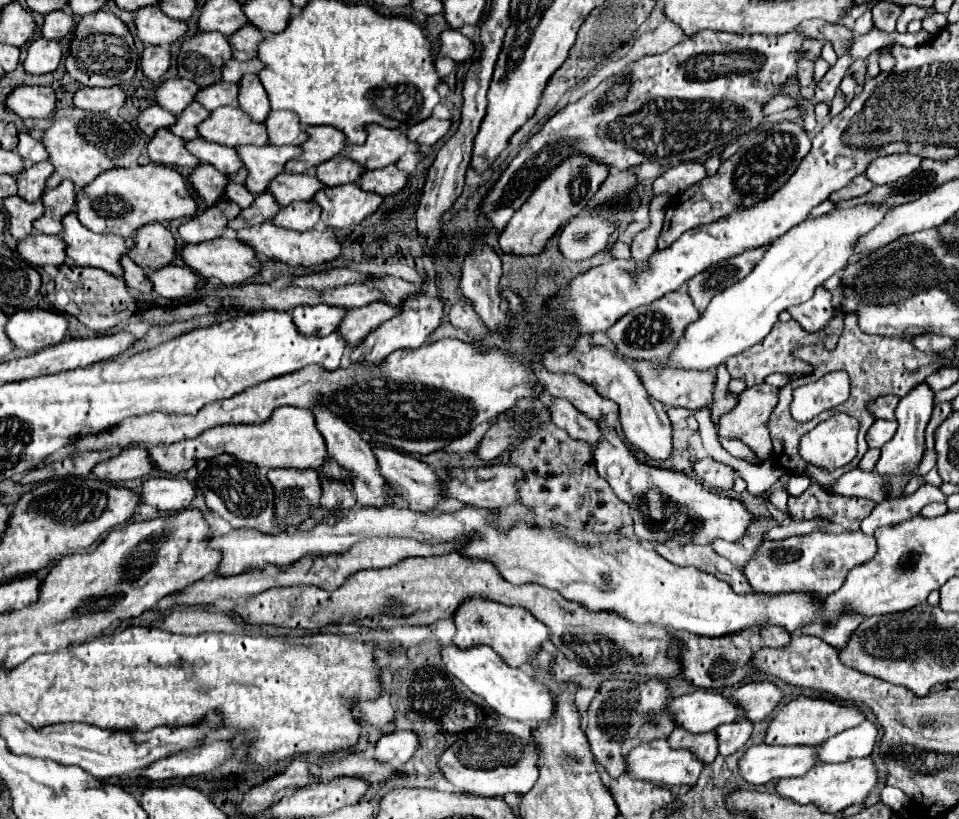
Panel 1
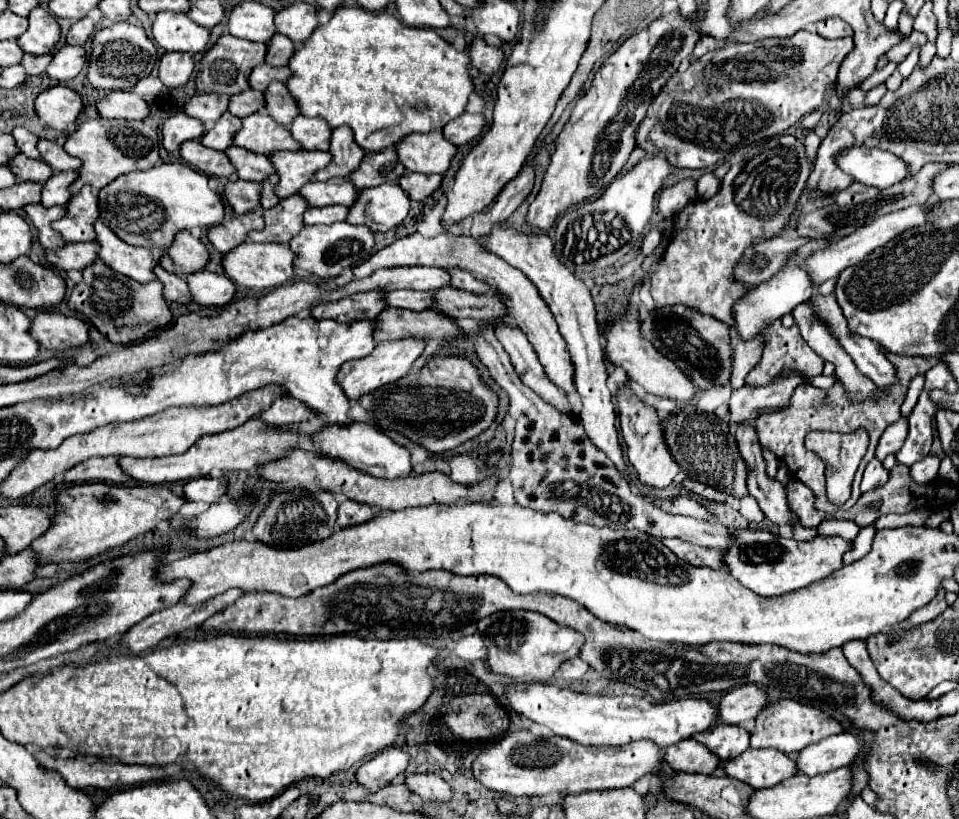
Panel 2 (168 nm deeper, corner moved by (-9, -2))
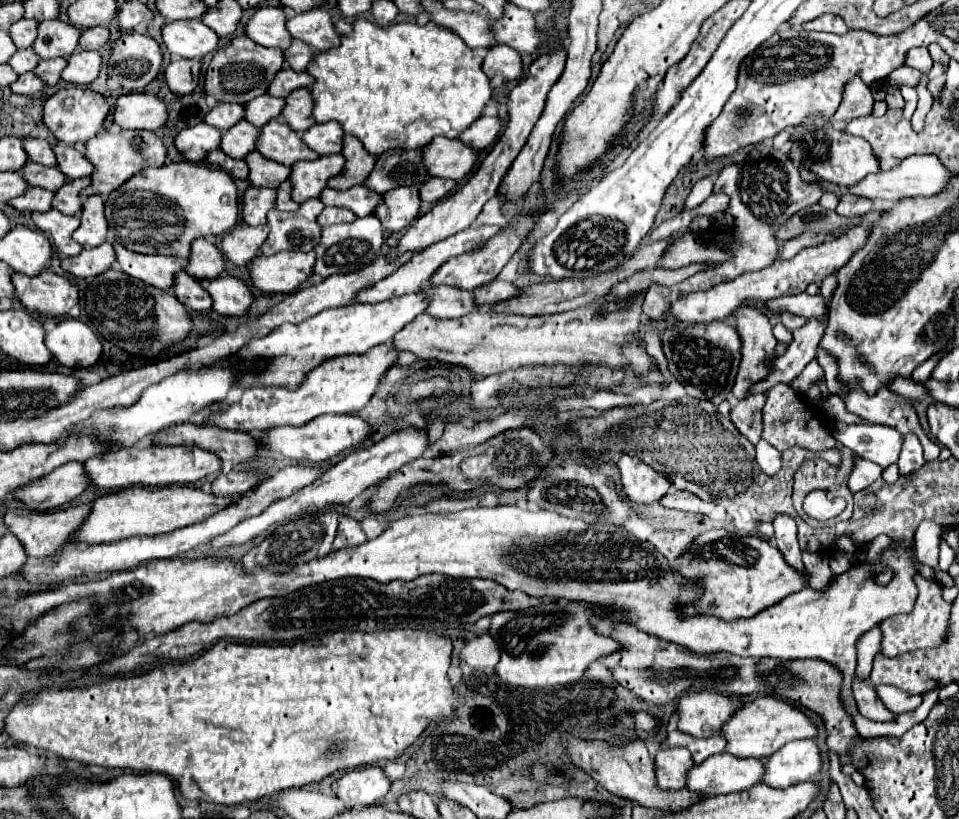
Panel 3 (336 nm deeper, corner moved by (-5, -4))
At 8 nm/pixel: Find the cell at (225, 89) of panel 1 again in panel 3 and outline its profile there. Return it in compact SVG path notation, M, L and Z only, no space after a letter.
M260 95L244 105L244 119L254 127L260 127L270 119L278 117L282 107L284 107L284 99L276 99L272 95Z

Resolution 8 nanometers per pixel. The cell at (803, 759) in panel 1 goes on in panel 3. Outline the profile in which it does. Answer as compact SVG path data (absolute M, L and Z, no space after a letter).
M720 753L690 769L686 787L708 797L740 793L760 783L764 771L766 769L762 759L740 759L728 753Z

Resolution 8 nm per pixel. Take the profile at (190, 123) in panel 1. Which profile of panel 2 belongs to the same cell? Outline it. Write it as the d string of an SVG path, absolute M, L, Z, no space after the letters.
M224 113L220 117L220 121L216 121L216 125L204 133L202 143L210 149L216 151L226 151L228 147L232 147L232 139L236 135L236 131L240 131L242 121L238 117L234 117L232 113Z

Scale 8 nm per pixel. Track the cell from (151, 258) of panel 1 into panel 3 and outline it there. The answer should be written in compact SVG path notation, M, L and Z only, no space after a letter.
M196 239L192 241L186 273L192 275L194 279L212 279L218 277L226 269L226 259L220 253L220 249L206 241L206 239Z

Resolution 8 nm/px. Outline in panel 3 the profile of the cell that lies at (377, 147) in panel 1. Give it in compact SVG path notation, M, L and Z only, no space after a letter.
M434 137L430 145L422 147L422 161L432 177L460 181L472 171L476 157L472 147L448 137Z

